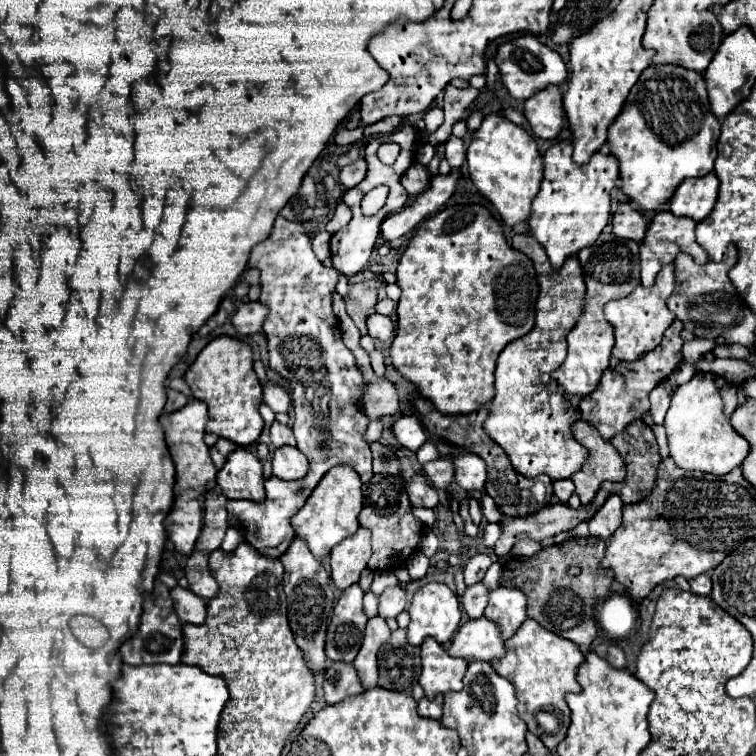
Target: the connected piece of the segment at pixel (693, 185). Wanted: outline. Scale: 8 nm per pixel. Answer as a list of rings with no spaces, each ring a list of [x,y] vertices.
[[[708,173],[706,177],[686,179],[674,193],[670,201],[670,211],[678,217],[690,217],[696,223],[706,219],[706,215],[714,209],[718,197],[718,177]]]

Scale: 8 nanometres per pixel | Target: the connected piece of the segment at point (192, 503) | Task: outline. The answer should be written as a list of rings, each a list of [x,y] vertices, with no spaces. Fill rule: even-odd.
[[[190,401],[186,407],[170,413],[170,415],[160,417],[166,447],[168,447],[172,461],[174,461],[174,467],[176,467],[174,505],[164,519],[166,521],[164,527],[168,533],[168,541],[172,541],[174,549],[186,557],[194,551],[194,543],[196,543],[200,529],[202,529],[204,495],[206,495],[206,491],[216,487],[216,467],[214,467],[210,453],[208,453],[208,447],[204,443],[206,421],[208,421],[208,409],[202,401]]]

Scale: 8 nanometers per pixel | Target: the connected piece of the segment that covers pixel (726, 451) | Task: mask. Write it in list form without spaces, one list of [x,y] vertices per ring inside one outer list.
[[[710,373],[694,375],[688,383],[676,389],[672,405],[664,419],[664,427],[666,427],[670,457],[680,469],[702,471],[702,473],[712,473],[716,477],[724,477],[734,467],[742,465],[742,461],[748,455],[746,439],[732,429],[730,417],[726,417],[722,411],[722,397]]]

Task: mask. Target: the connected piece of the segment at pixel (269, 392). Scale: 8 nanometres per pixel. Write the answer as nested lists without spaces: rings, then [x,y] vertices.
[[[266,383],[264,385],[264,403],[274,411],[274,413],[288,413],[290,411],[290,395],[274,383]]]

